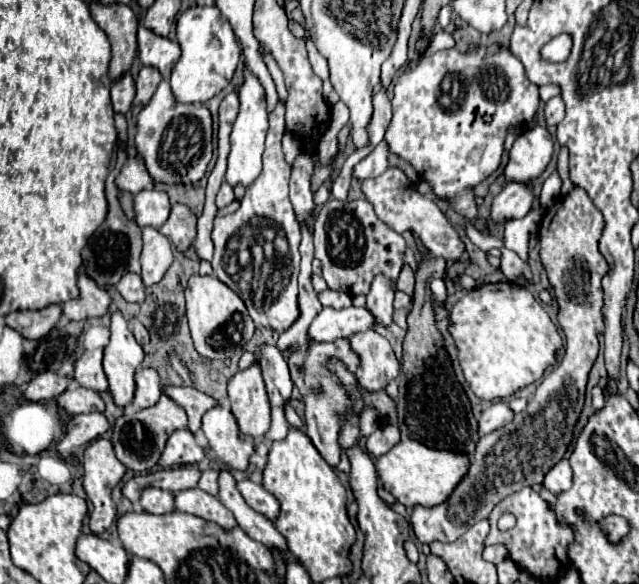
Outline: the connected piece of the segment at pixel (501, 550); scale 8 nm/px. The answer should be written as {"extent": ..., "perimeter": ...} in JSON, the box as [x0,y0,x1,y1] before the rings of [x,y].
{"extent":[484,545,508,563],"perimeter":[[[490,545],[484,549],[484,559],[490,561],[490,563],[500,563],[504,559],[508,559],[508,549],[506,545]]]}

